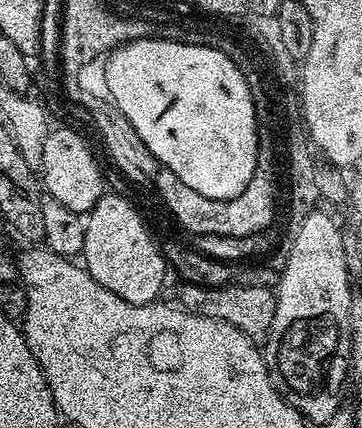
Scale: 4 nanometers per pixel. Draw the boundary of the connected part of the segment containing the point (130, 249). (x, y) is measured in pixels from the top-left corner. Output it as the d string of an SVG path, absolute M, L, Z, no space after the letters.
M102 194L99 202L87 213L83 238L83 266L111 294L128 304L151 304L166 287L167 261L162 249L157 248L149 228L137 208L125 196Z

